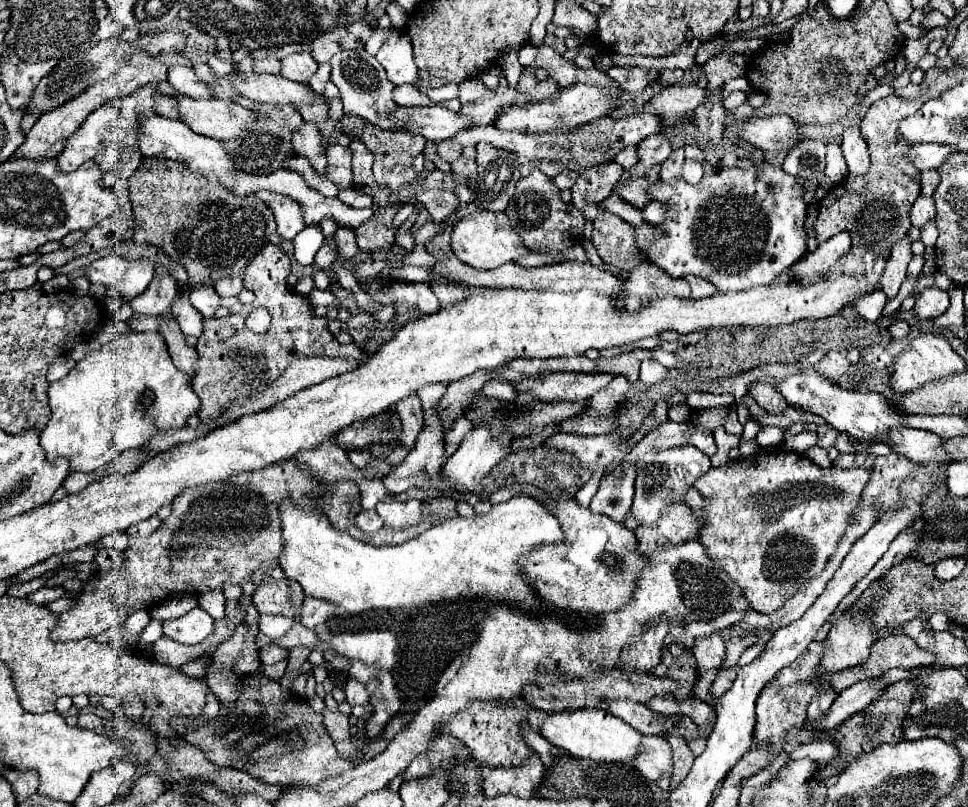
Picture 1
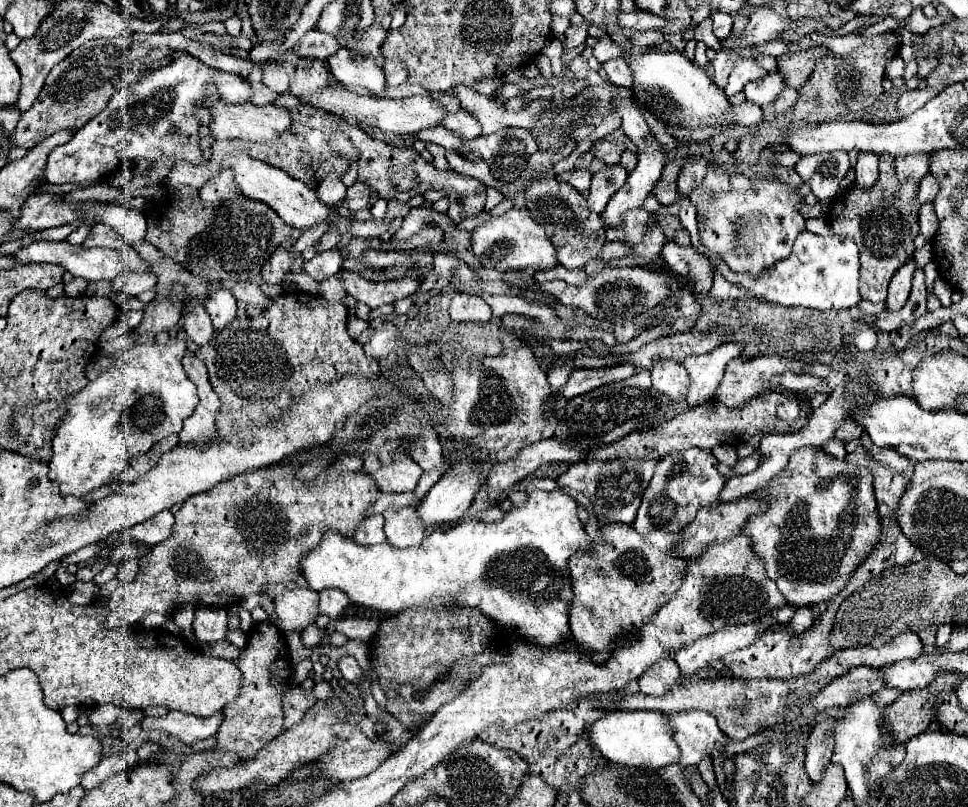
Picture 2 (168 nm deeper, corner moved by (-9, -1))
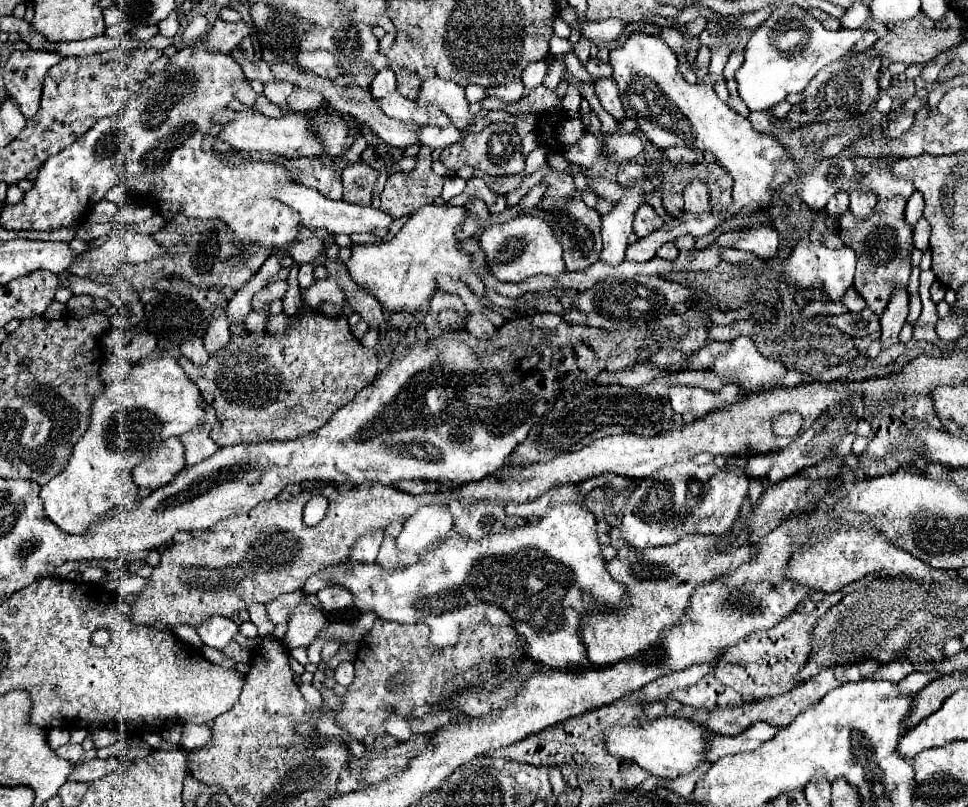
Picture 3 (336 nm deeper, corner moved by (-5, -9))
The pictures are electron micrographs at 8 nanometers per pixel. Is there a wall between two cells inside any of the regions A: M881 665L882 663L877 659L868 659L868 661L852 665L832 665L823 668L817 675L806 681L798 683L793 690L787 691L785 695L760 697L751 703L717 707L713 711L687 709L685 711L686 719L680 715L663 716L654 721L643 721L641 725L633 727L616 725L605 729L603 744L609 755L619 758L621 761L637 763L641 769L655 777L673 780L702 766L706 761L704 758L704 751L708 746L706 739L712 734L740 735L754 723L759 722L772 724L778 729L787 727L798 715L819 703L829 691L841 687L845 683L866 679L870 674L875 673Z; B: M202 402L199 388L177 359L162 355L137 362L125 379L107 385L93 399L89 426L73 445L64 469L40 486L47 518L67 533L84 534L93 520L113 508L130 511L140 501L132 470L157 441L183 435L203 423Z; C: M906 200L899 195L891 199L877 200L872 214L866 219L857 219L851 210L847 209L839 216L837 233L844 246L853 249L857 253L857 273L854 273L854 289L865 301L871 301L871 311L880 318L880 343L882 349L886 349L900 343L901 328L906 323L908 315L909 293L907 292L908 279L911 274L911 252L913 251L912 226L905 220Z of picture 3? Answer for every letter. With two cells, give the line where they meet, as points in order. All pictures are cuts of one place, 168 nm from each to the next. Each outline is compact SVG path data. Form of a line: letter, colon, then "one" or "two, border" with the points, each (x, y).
A: two, border (686, 719), (688, 718), (700, 724), (711, 734)
B: one
C: two, border (906, 288), (897, 288), (888, 299), (884, 311), (879, 315)

